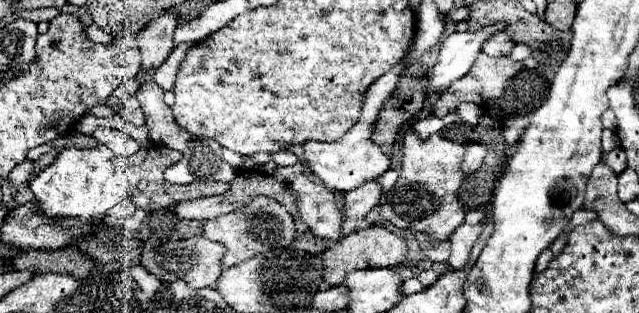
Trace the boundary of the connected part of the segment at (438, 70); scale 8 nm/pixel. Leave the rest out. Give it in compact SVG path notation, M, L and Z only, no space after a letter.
M497 22L491 26L483 26L477 32L453 32L449 34L439 52L437 64L429 70L427 76L427 90L429 92L443 92L449 88L451 82L459 80L469 72L487 38L497 32L503 32L507 22Z

